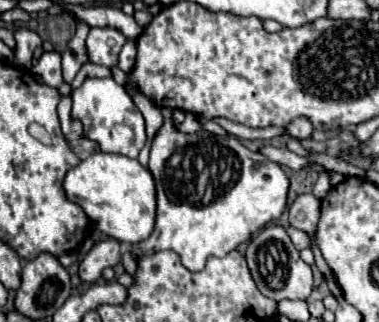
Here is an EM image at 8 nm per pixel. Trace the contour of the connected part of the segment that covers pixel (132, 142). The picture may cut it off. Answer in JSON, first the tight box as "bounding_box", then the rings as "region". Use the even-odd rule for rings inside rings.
{"bounding_box":[72,79,146,159],"region":[[[86,79],[78,89],[72,91],[72,115],[84,125],[86,137],[98,141],[100,151],[120,153],[136,159],[146,143],[144,117],[136,109],[132,97],[114,79]]]}

